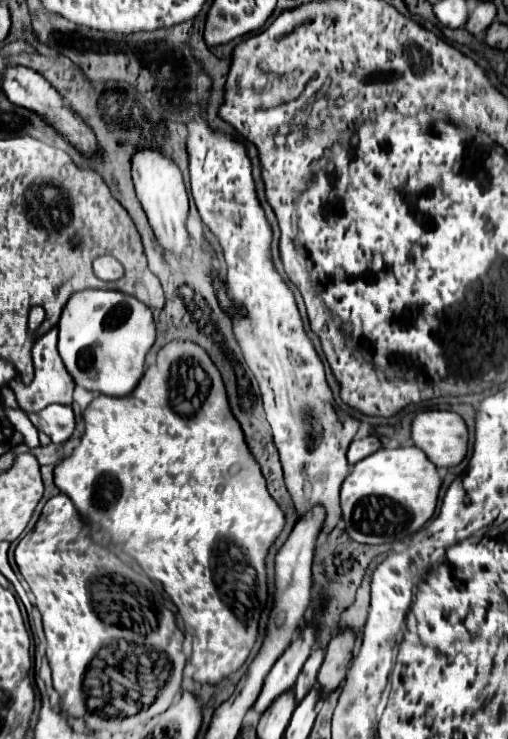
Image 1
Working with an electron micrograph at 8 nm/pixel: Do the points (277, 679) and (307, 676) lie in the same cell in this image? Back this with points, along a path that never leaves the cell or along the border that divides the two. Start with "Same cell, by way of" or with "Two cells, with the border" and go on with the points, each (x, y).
Two cells, with the border (293, 690), (304, 664), (317, 647)

